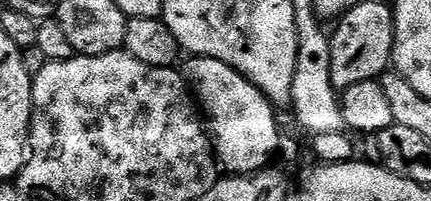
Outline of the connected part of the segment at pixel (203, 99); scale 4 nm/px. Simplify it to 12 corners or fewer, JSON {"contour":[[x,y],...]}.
{"contour":[[223,60],[183,73],[213,153],[233,176],[264,170],[282,131],[272,102]]}

